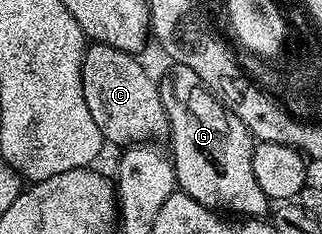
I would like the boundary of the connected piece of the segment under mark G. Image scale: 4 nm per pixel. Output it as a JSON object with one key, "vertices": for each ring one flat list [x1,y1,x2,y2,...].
{"vertices":[[180,65,174,66,172,68,173,71,173,100,170,98,167,103,167,123,168,126,171,128,171,135,173,131,173,151,171,150,171,158,173,160,173,172,177,175,177,187,180,188,180,190,184,191,186,195,190,195,192,199,195,201,199,201,199,205,203,205,204,207,210,207,212,211,216,211,218,213,232,213,234,216,237,217,265,217,270,214,271,211,271,200,266,197,266,195,263,193,263,189,259,189,259,181,255,181,255,169,251,169,251,161,253,160,253,148,255,146,255,140,252,135,249,134,249,130,246,129,246,127,243,125,243,121,239,121,239,117,237,114,234,113,234,111,229,110,228,106,214,92,210,91,208,87,205,86,205,82,201,80,199,77,199,73,195,73,195,69,187,69,186,67,182,67]]}

